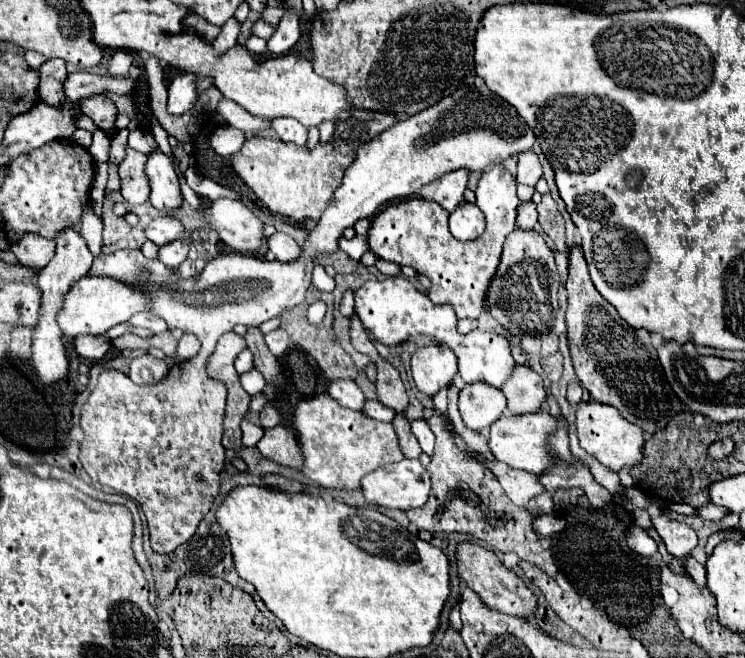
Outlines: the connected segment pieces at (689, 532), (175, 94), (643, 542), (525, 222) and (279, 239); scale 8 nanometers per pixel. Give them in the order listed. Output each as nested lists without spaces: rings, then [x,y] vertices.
[[[665,513],[655,515],[651,521],[653,521],[655,531],[663,539],[663,543],[665,543],[665,547],[667,547],[667,551],[671,555],[685,557],[685,555],[689,555],[695,549],[695,545],[697,545],[697,533],[687,523],[671,519]]]
[[[183,72],[174,78],[168,87],[167,111],[172,115],[182,115],[195,107],[198,98],[195,85],[197,76]]]
[[[637,525],[627,531],[627,545],[633,552],[645,557],[653,557],[657,553],[657,543]]]
[[[533,201],[521,203],[517,211],[519,211],[519,215],[517,215],[517,227],[521,227],[521,229],[533,229],[537,225],[537,205]]]
[[[275,233],[267,239],[267,247],[271,253],[277,255],[279,261],[283,263],[291,263],[293,259],[299,259],[301,255],[301,247],[297,245],[297,241],[285,233]]]

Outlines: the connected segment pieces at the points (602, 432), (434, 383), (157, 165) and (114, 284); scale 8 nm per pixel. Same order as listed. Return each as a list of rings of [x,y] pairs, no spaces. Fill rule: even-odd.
[[[581,403],[577,409],[577,435],[581,447],[593,455],[597,461],[601,461],[607,469],[619,471],[621,467],[633,467],[641,461],[641,447],[643,447],[643,431],[641,427],[629,423],[621,417],[621,413],[603,403]]]
[[[427,345],[411,355],[415,385],[425,395],[435,395],[439,389],[449,387],[457,369],[457,357],[445,345]]]
[[[161,149],[153,151],[147,159],[145,171],[151,181],[151,205],[163,213],[171,213],[183,205],[183,195],[179,187],[179,175],[173,163]]]
[[[83,277],[79,279],[73,289],[65,295],[65,303],[61,313],[57,315],[57,323],[67,337],[75,337],[81,333],[103,335],[107,329],[129,321],[131,315],[149,309],[149,297],[137,289],[137,285],[113,279],[113,277]]]

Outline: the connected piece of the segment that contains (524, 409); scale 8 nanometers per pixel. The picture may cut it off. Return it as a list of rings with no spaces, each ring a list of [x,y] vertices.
[[[517,365],[513,375],[503,383],[501,391],[507,397],[509,411],[515,415],[539,411],[541,403],[547,397],[543,377],[523,365]]]

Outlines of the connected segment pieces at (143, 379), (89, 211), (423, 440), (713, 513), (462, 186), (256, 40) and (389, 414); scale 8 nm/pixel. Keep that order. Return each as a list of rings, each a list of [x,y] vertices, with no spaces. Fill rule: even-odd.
[[[141,355],[141,357],[133,357],[129,377],[137,385],[151,385],[151,383],[159,383],[167,373],[169,367],[165,361],[155,359],[153,355]]]
[[[89,204],[83,211],[83,221],[81,221],[79,233],[87,241],[87,247],[95,257],[101,253],[101,247],[103,247],[101,231],[103,231],[103,223],[93,215],[93,207]]]
[[[425,419],[423,421],[413,421],[411,429],[413,429],[413,433],[415,433],[415,437],[417,437],[419,445],[421,445],[421,449],[431,457],[433,455],[433,445],[435,445],[435,435],[429,429],[427,421]]]
[[[707,504],[703,507],[696,508],[697,515],[705,520],[719,521],[729,513],[725,507]]]
[[[465,169],[453,171],[453,173],[443,175],[439,181],[421,187],[419,195],[425,201],[439,203],[443,209],[447,209],[451,213],[463,201],[463,191],[467,189],[467,179],[469,179],[469,171],[465,171]]]
[[[249,37],[247,43],[245,43],[245,49],[247,49],[251,55],[261,55],[261,53],[265,53],[265,47],[267,47],[267,41],[261,39],[261,37]]]
[[[365,401],[365,415],[377,419],[377,421],[385,421],[385,423],[393,423],[395,411],[381,405],[379,401]]]

